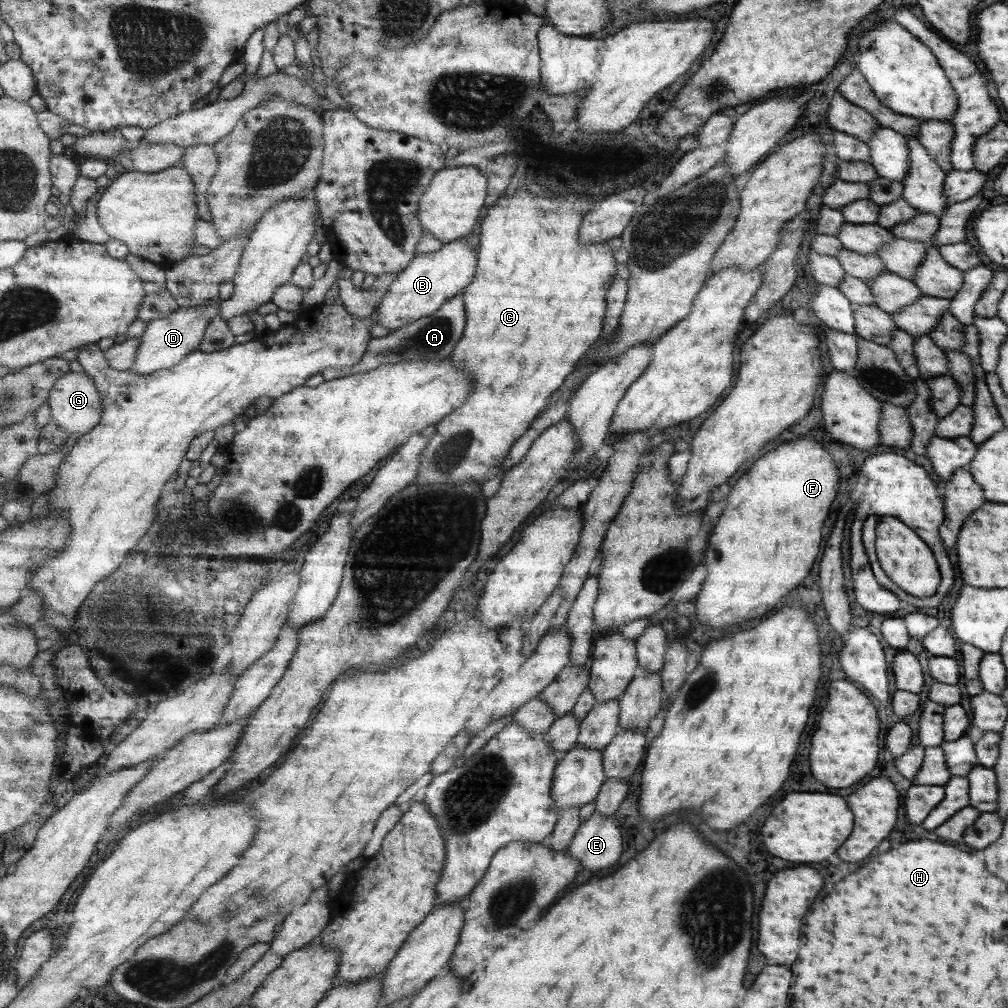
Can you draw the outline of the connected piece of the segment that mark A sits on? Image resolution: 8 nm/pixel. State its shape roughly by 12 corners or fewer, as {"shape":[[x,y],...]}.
{"shape":[[462,296],[428,317],[370,340],[359,364],[326,381],[377,366],[447,359],[466,323]]}

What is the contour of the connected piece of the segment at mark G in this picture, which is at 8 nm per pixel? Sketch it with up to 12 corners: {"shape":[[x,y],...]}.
{"shape":[[89,374],[62,376],[51,418],[68,434],[101,422],[103,397]]}

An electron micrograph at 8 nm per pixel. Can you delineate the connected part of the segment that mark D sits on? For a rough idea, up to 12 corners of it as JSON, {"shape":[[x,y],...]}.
{"shape":[[222,300],[149,322],[129,371],[181,364],[201,346]]}

